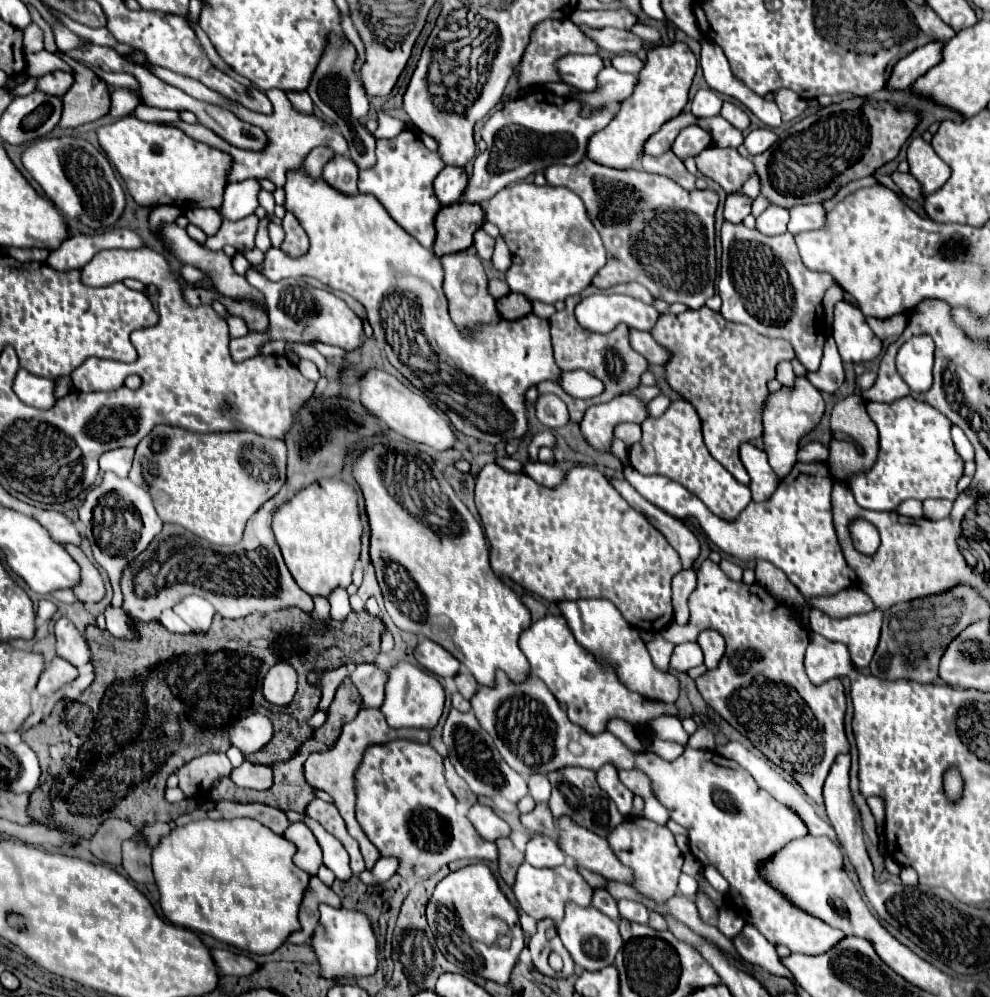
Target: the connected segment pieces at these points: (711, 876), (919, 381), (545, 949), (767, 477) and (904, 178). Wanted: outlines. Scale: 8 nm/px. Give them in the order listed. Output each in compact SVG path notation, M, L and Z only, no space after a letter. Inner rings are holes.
M708 866L708 868L704 870L704 874L706 874L706 880L710 882L710 886L712 886L716 892L720 892L722 896L728 894L728 882L718 874L718 870L714 870L712 866Z
M914 336L898 350L898 372L902 380L916 394L924 394L932 388L932 362L934 362L934 342L930 336Z
M540 920L538 922L538 930L536 934L530 938L528 942L528 948L530 948L530 954L532 954L532 962L534 962L534 968L538 972L542 972L544 976L550 976L550 978L570 978L574 974L574 962L570 958L570 954L564 950L560 938L558 938L558 932L556 932L556 926L552 920ZM550 952L556 952L562 956L564 960L564 970L558 974L554 972L550 966L548 966L548 956Z
M742 444L740 446L740 458L742 458L744 468L748 470L748 476L750 476L752 500L756 500L756 502L768 500L770 494L780 484L780 478L768 466L766 452L756 448L756 446L752 446L752 444Z
M892 172L892 180L894 184L912 200L918 200L922 202L922 196L920 196L920 184L914 180L912 174L902 174L902 172Z

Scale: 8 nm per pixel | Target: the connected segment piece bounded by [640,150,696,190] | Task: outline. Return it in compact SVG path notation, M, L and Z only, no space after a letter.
M664 152L660 158L656 156L650 156L650 154L644 154L642 156L642 168L646 172L654 172L654 174L662 174L662 176L668 176L670 180L674 180L676 184L680 184L684 190L694 190L694 182L696 182L696 176L692 176L686 166L676 158L674 152Z

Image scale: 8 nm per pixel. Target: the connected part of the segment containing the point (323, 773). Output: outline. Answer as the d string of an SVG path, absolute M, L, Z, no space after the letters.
M360 710L358 716L344 726L340 738L328 750L310 754L308 760L306 760L306 764L304 764L304 776L310 782L310 786L328 792L334 798L334 804L340 810L340 816L344 818L350 836L356 838L358 844L360 844L360 852L362 852L362 856L366 860L366 868L368 870L376 864L376 860L380 858L380 854L378 854L376 846L366 838L366 834L362 832L360 824L354 818L354 800L356 800L354 798L354 770L360 764L362 752L366 750L366 746L370 746L370 744L382 744L382 742L390 742L390 740L398 740L398 738L406 738L406 740L414 740L414 742L426 744L430 736L428 736L428 730L422 730L422 728L400 728L400 730L390 728L386 724L386 718L384 718L384 714L380 710Z

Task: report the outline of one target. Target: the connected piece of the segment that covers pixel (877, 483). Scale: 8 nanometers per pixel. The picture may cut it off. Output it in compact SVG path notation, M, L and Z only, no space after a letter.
M904 396L890 404L868 402L866 410L880 434L880 452L872 470L850 478L848 486L860 506L880 512L896 512L896 508L908 500L948 498L956 500L956 482L962 476L964 462L956 454L950 428L952 422L928 402Z

